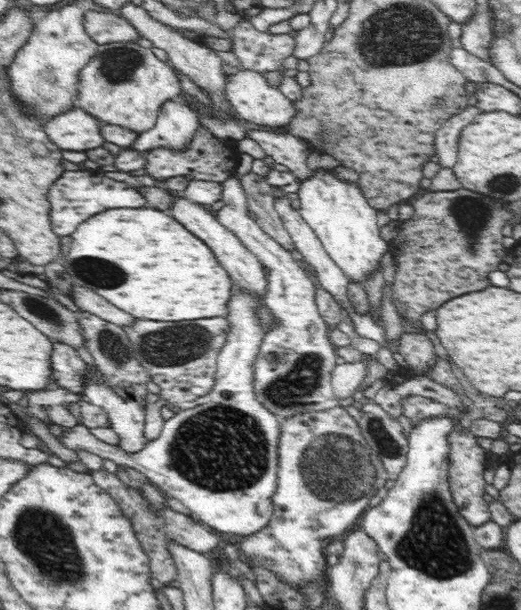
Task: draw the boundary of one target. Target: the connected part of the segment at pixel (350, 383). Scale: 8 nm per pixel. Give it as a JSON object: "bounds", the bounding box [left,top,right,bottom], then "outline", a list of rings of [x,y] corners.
{"bounds":[331,354,376,399],"outline":[[[376,354],[363,355],[362,359],[357,362],[336,364],[331,373],[331,385],[334,388],[335,399],[352,396],[368,375],[366,373],[367,363],[376,359]]]}

